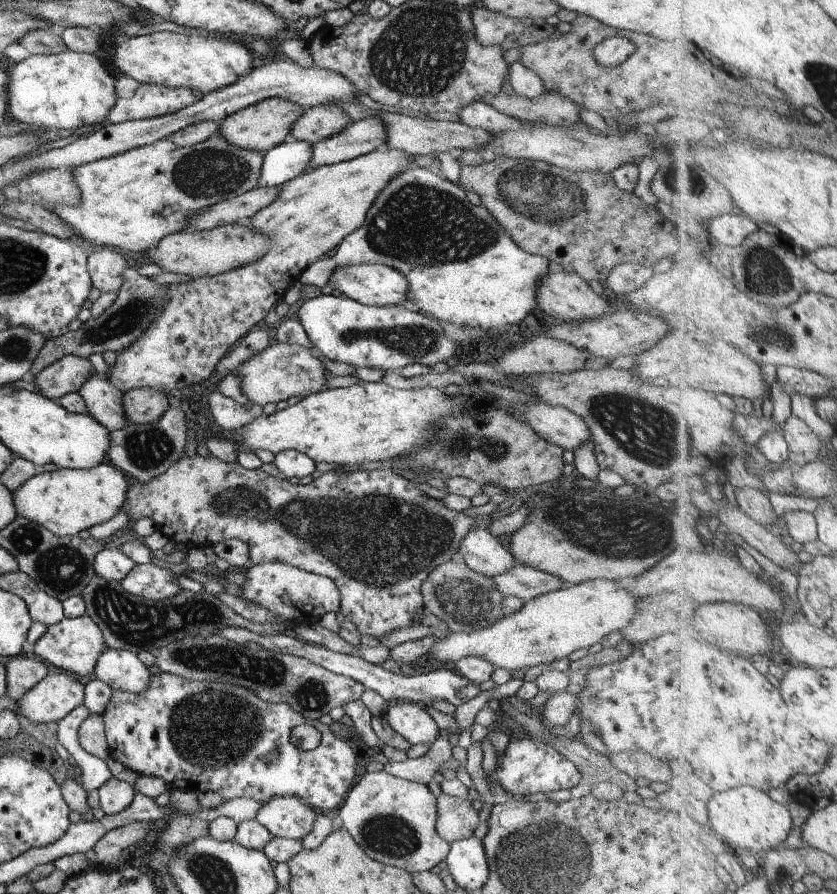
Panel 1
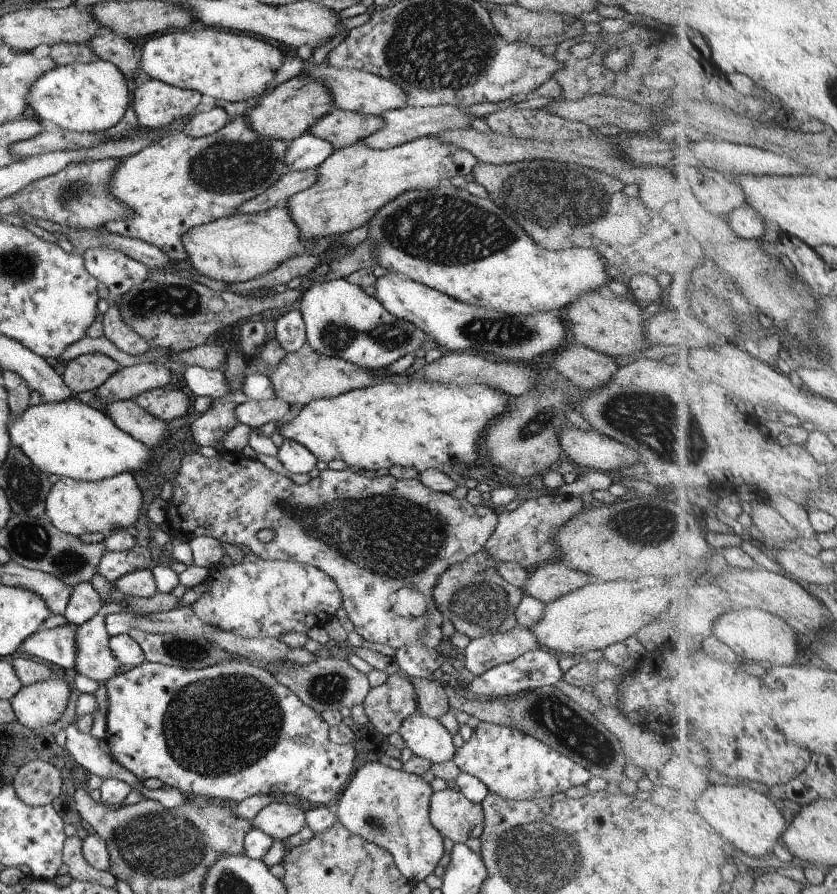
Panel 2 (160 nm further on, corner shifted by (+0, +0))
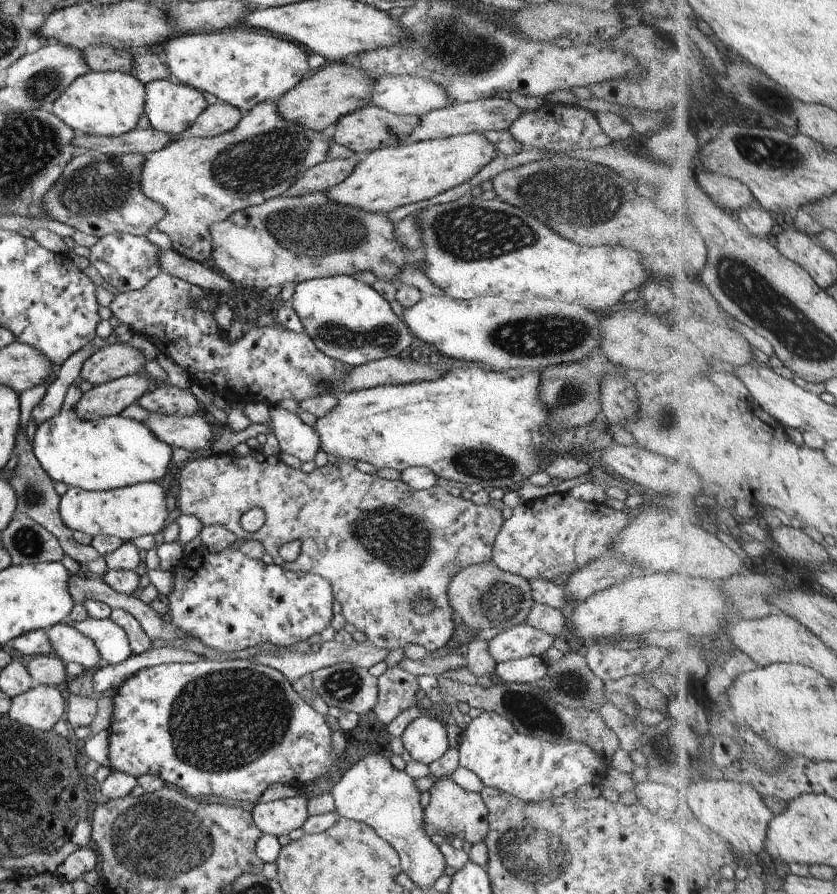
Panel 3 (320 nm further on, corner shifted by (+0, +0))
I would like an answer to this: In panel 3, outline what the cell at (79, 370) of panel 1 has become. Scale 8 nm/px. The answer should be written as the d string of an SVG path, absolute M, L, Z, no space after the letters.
M107 344L81 364L79 379L94 387L123 376L144 372L145 361L145 356L137 348L126 344Z

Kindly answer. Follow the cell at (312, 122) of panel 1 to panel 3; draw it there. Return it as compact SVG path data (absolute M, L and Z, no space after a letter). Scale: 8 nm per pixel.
M366 105L335 120L331 141L349 148L353 154L365 154L382 147L406 146L413 143L409 130L413 130L417 124L419 117L415 115L393 114L383 108Z

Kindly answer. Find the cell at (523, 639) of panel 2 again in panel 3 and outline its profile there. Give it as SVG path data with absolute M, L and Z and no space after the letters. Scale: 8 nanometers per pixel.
M523 623L505 629L487 641L487 653L497 664L532 655L543 656L552 646L553 638Z

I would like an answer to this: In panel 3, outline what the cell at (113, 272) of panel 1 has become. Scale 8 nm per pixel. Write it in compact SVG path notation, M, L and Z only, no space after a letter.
M119 233L99 238L89 248L87 261L105 283L118 290L119 293L123 293L142 288L151 278L162 272L159 268L157 252L159 252L159 248L155 244L151 244L145 236Z

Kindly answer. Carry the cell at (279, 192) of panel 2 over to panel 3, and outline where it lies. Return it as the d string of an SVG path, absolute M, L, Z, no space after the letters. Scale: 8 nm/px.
M354 154L347 159L325 160L312 168L307 168L303 176L283 192L283 196L296 197L316 191L324 192L345 180L362 156L363 154Z

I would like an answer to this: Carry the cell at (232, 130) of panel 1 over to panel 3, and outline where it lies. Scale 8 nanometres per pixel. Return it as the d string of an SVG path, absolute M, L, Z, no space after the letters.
M337 61L329 66L317 68L314 74L307 78L301 78L291 90L281 94L275 100L275 110L281 120L299 124L305 130L322 131L335 124L335 120L345 114L350 114L357 108L362 108L371 100L373 80L363 70L351 67L346 63Z

